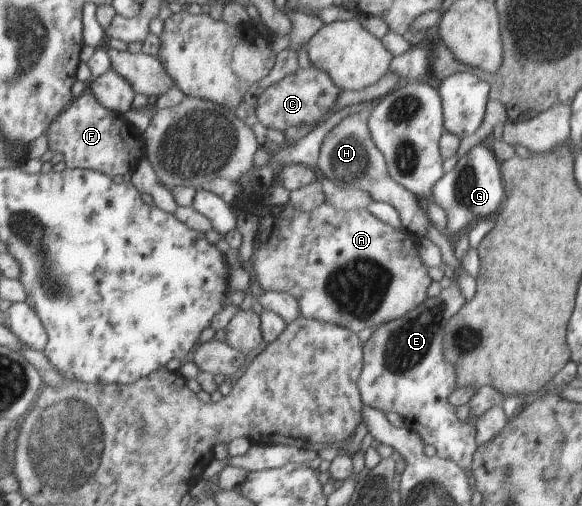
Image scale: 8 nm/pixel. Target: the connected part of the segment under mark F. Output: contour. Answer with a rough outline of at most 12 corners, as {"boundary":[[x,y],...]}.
{"boundary":[[89,90],[48,126],[69,169],[110,177],[146,156],[143,135]]}

